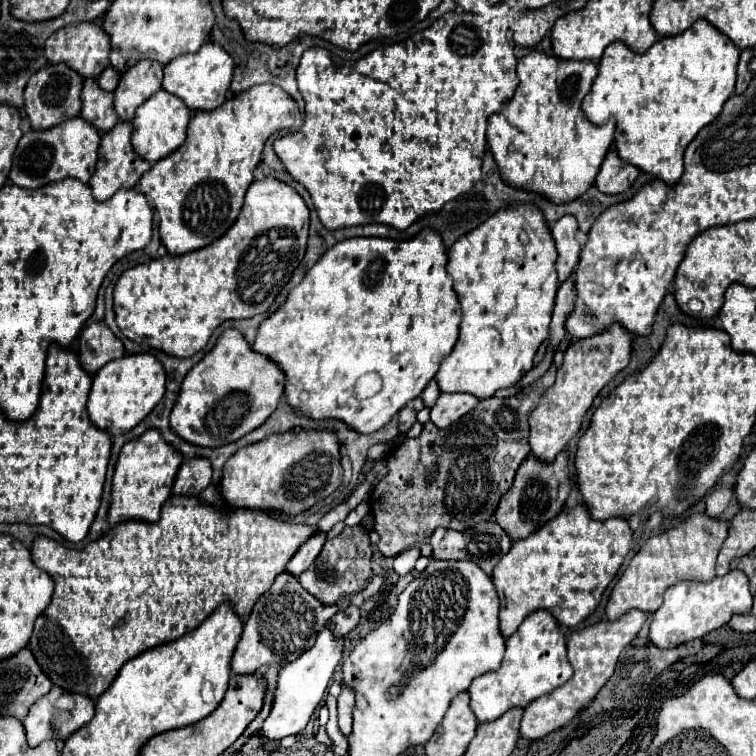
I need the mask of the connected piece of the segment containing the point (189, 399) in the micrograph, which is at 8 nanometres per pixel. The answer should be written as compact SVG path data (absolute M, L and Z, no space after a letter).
M229 328L217 338L213 350L185 376L185 382L181 384L181 392L173 406L169 422L171 428L183 440L197 446L217 448L235 442L245 434L249 434L251 430L255 430L257 426L261 426L261 422L265 422L265 418L269 418L269 414L273 414L273 410L279 406L283 396L285 396L285 372L277 368L277 362L271 362L269 358L253 352L251 344L239 330Z

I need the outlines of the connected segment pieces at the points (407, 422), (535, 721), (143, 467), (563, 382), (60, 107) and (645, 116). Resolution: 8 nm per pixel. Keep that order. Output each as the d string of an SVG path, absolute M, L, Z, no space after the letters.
M405 406L403 410L401 410L401 414L399 414L399 430L401 432L407 432L415 422L417 422L417 418L415 418L415 410L413 408L409 408L409 406Z
M631 610L613 622L609 622L609 620L597 622L583 630L573 632L567 640L567 658L575 670L573 678L569 682L565 682L563 686L559 686L557 690L537 698L537 702L531 702L529 706L525 706L523 720L521 720L521 736L529 738L529 740L539 740L545 734L565 726L581 708L585 708L597 696L597 692L605 686L605 682L613 676L619 654L637 636L637 632L645 624L645 620L647 618L645 618L643 610Z
M149 428L135 440L129 440L119 454L113 474L113 492L111 492L111 508L109 508L109 524L117 524L121 520L159 520L159 510L163 502L171 496L171 486L175 474L183 462L183 454L175 450L171 444L165 444L163 436L157 428Z
M613 326L613 330L605 330L605 334L597 334L597 338L581 338L581 342L571 342L567 346L555 384L539 398L537 408L529 416L529 446L539 460L553 460L579 432L583 414L591 408L599 390L629 364L631 342L633 334L625 334L621 326Z
M63 62L47 64L45 68L37 70L37 74L33 74L33 78L29 78L25 86L25 112L29 116L31 128L45 130L77 116L81 112L81 86L83 78L75 74L75 70L69 70L69 66L65 66Z
M703 18L689 30L677 34L677 38L659 38L645 54L637 54L627 46L621 46L621 42L613 42L599 60L599 74L583 100L583 112L593 124L603 124L613 118L617 154L639 170L645 170L667 184L675 184L683 176L683 152L687 144L703 126L719 116L725 100L733 94L737 62L737 46Z

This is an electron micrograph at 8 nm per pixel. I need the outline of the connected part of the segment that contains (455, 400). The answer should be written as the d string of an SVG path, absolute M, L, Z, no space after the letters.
M441 394L431 408L431 422L437 428L447 428L453 422L457 422L461 416L465 416L473 406L477 406L479 398L473 398L473 394Z

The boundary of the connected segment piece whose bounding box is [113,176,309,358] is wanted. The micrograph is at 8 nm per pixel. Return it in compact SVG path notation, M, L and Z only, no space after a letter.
M273 176L255 180L245 194L245 204L237 222L217 242L189 254L167 254L163 258L151 260L149 264L133 266L121 274L113 290L115 314L121 332L133 342L147 344L171 356L193 356L195 352L205 348L209 336L221 322L233 318L251 318L271 308L277 294L287 284L289 274L299 264L297 258L301 256L301 252L305 254L307 232L309 208L299 192Z

